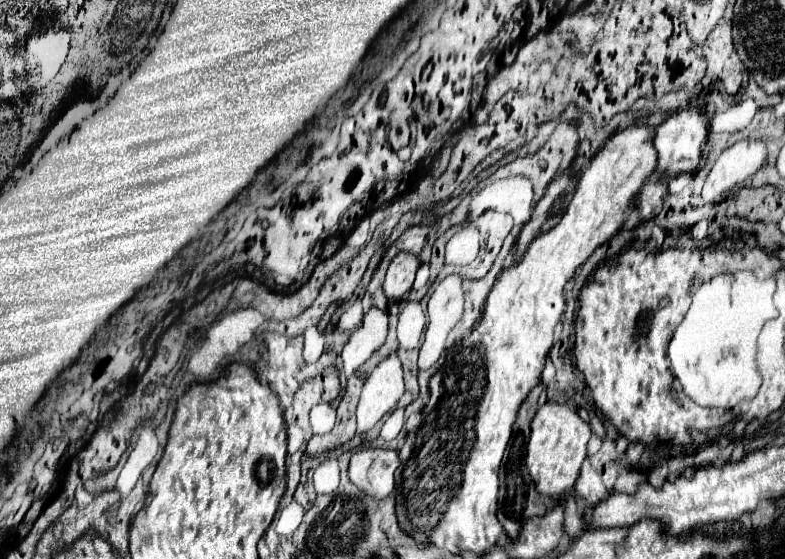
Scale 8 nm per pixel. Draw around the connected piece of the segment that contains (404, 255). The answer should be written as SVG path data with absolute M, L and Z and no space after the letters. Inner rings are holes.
M399 251L395 255L395 259L391 261L387 269L385 283L383 283L383 291L389 303L399 303L409 293L417 267L419 267L419 261L411 253Z

